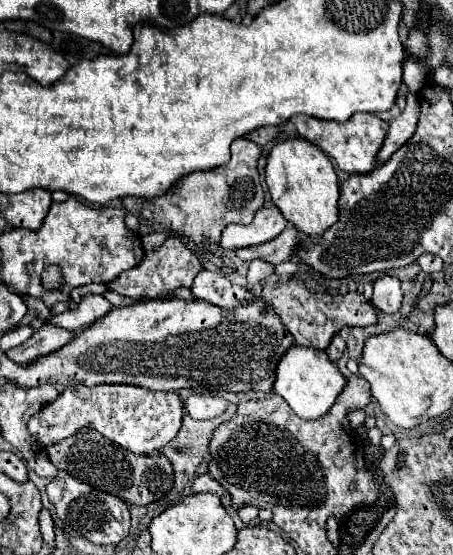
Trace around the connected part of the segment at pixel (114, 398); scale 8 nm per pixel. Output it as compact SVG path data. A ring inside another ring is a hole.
M97 385L97 387L67 387L55 401L35 413L27 429L43 445L55 445L73 433L91 427L105 435L109 441L119 443L133 453L161 451L181 429L183 401L177 393L161 393L141 389L137 385Z

